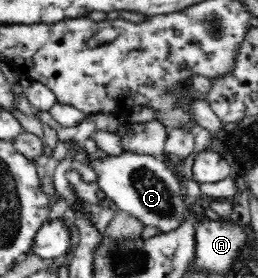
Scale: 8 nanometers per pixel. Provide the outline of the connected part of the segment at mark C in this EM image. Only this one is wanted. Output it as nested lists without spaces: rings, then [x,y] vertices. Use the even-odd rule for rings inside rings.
[[[123,151],[118,156],[108,155],[106,159],[89,159],[89,155],[85,154],[89,166],[97,174],[97,182],[105,186],[107,198],[116,204],[117,209],[124,210],[138,218],[144,224],[144,227],[157,227],[158,233],[168,233],[186,221],[188,208],[186,208],[186,203],[184,203],[181,193],[182,182],[159,157],[154,155],[138,155],[131,151]]]

